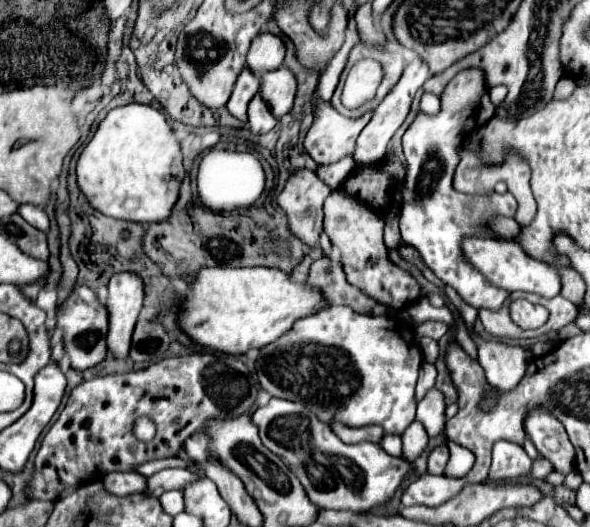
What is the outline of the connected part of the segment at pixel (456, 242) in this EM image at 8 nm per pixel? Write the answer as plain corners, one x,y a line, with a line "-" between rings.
481,70
459,72
445,88
441,96
441,112
437,116
417,114
413,124
403,136
403,152
407,160
407,176
403,182
403,202
399,232
403,242
419,250
423,262
433,270
433,274
445,284
453,286
459,296
475,306
487,310
499,310
509,298
509,290
497,288
479,270
467,262
461,250
463,238
495,238
489,232
489,224
497,216
513,218
517,212
517,200
511,194
489,194
465,196
453,188
453,172
459,162
461,136
477,126
483,126
493,116
493,104
489,102
489,92
485,88
485,78

